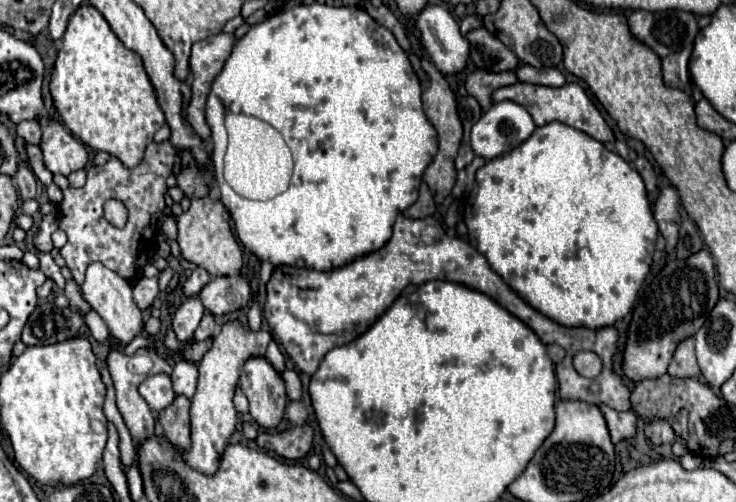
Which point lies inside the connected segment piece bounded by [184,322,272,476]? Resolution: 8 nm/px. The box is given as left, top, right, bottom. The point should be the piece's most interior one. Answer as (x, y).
(213, 417)

